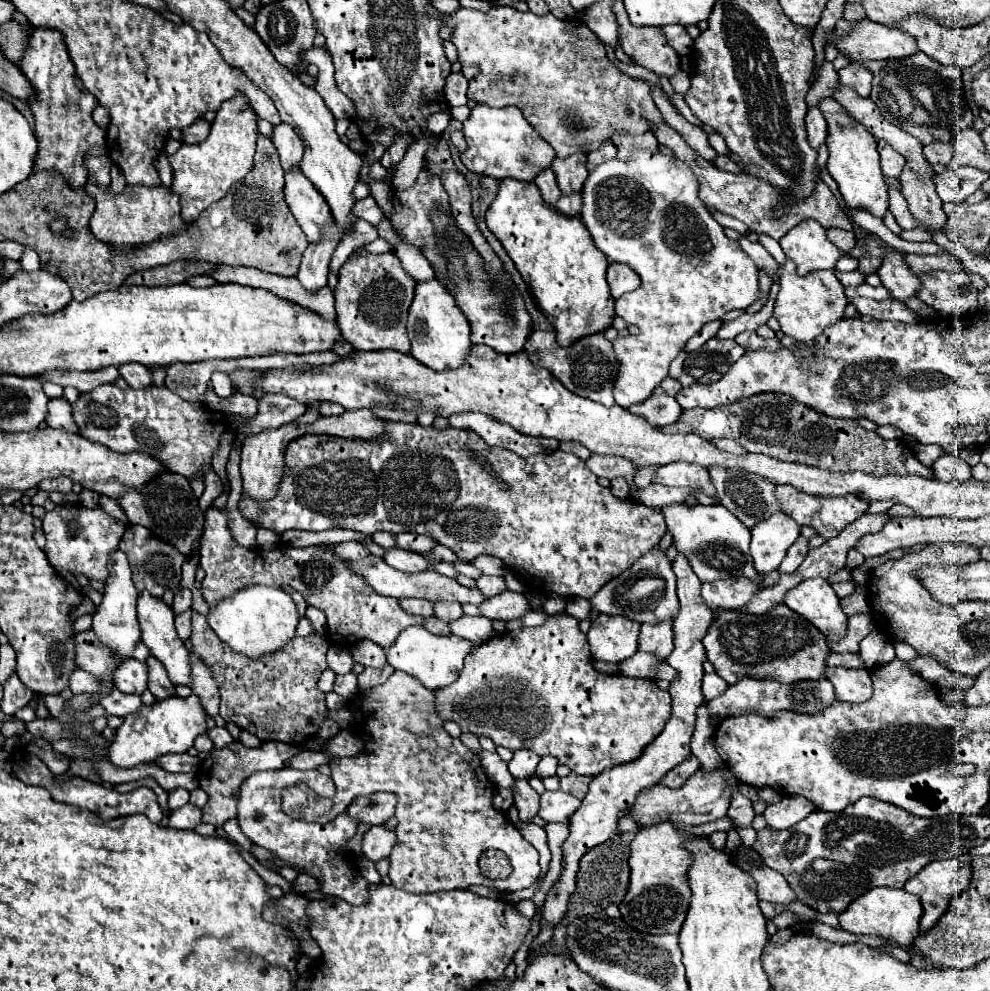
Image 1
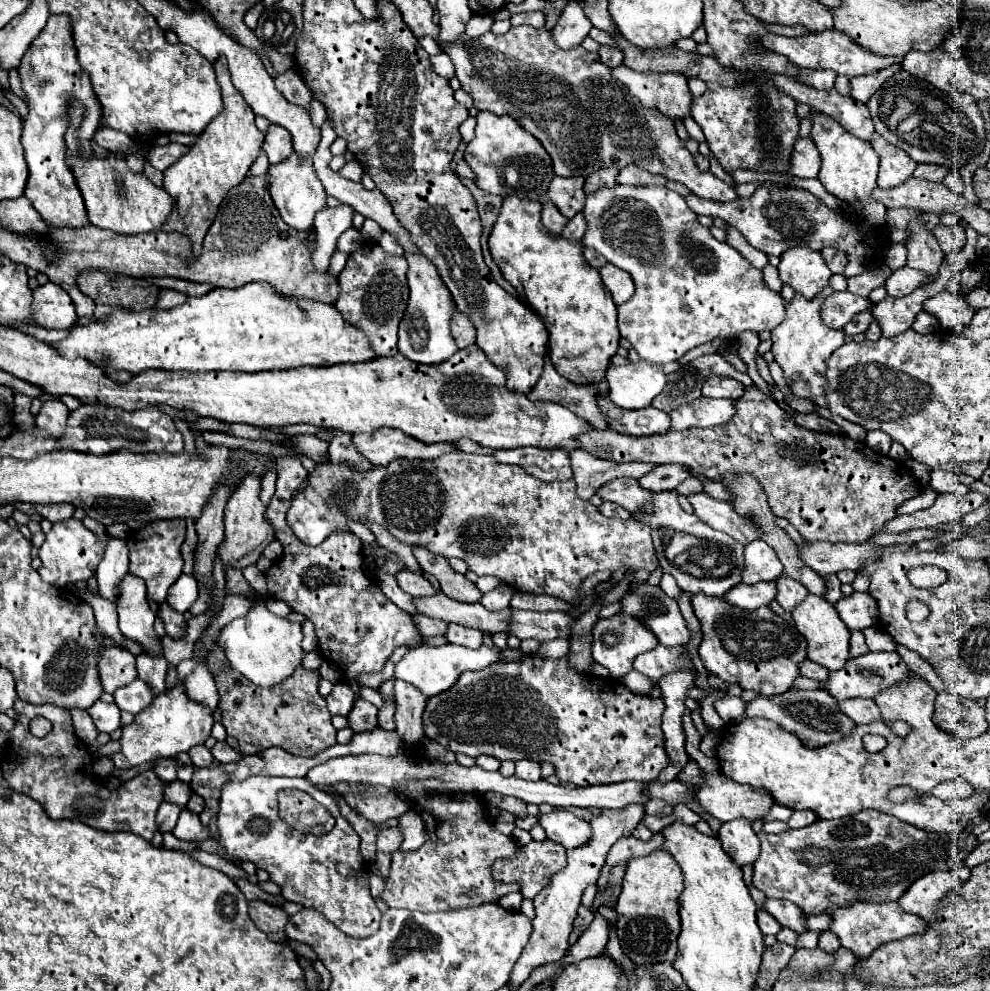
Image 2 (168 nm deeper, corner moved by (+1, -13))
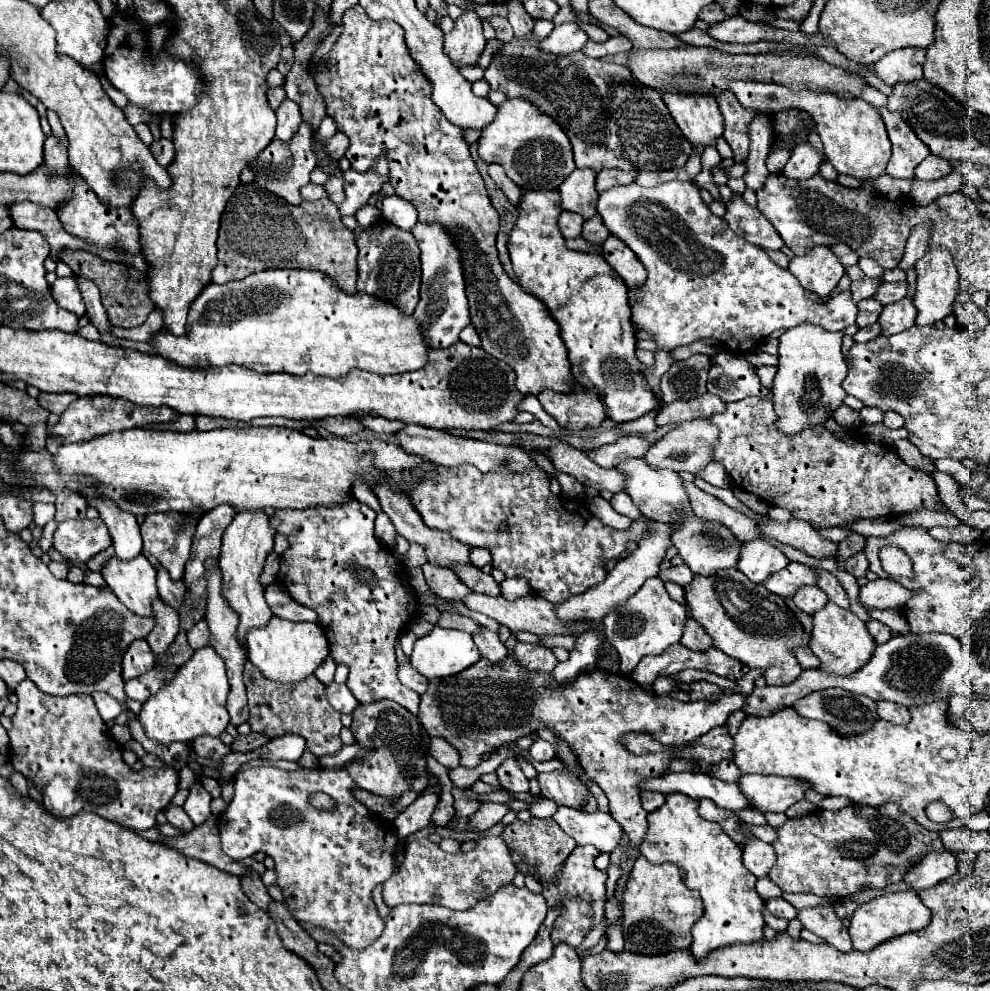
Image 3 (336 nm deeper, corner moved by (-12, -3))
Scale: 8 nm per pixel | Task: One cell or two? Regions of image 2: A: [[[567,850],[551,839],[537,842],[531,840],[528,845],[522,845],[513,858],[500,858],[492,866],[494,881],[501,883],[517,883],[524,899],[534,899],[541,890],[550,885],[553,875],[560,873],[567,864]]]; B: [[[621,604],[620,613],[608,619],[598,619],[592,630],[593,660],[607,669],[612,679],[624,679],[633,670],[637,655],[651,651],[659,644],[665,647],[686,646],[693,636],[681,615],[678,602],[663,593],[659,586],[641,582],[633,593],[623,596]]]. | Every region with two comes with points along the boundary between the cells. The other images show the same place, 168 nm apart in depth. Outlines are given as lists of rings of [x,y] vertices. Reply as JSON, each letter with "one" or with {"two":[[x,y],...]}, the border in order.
{"A":"one","B":{"two":[[620,613],[628,613],[638,618],[653,633],[659,643]]}}

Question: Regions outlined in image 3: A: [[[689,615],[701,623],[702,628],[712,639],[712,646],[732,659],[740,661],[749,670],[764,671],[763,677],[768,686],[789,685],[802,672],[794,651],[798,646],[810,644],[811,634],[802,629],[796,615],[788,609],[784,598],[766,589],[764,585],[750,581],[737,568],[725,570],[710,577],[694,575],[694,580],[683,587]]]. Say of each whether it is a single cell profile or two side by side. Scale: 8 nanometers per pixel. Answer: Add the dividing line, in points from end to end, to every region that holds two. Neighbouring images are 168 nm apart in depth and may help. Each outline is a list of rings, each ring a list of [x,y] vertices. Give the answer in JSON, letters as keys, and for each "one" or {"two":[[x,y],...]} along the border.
{"A":"one"}

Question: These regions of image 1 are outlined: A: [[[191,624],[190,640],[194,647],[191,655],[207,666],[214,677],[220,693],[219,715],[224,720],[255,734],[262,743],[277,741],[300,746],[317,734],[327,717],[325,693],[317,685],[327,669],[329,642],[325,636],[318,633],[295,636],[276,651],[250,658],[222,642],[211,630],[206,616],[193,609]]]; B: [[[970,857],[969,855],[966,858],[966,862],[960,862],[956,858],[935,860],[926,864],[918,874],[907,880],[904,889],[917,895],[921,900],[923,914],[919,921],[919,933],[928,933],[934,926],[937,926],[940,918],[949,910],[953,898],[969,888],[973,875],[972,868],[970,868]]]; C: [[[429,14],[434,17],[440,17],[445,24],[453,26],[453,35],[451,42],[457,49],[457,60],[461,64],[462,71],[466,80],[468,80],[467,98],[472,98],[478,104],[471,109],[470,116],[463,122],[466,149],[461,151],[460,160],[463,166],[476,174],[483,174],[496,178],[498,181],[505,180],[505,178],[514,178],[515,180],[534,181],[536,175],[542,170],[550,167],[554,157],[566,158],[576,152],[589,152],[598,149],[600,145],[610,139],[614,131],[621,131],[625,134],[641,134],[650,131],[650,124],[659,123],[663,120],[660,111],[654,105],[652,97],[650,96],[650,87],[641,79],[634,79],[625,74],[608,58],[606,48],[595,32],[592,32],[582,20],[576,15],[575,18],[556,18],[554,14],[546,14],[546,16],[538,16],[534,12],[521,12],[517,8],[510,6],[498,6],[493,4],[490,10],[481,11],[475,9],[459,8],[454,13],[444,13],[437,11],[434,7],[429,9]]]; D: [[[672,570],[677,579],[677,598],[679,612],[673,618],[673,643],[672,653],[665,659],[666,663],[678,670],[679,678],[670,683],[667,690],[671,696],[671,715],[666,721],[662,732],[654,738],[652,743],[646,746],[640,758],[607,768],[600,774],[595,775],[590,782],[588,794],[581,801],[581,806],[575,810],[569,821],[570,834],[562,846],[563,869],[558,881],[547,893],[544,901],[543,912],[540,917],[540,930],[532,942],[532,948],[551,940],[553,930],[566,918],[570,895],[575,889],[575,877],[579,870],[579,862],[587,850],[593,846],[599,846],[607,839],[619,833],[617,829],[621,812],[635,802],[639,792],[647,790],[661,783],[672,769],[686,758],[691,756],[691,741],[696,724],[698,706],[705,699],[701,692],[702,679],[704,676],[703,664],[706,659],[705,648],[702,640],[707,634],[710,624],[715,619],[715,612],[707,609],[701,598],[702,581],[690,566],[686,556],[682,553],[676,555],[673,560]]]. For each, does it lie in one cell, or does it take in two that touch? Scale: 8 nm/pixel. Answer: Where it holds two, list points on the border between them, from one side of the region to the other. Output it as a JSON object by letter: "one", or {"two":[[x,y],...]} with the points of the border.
{"A":"one","B":"one","C":{"two":[[478,103],[487,103],[495,107],[517,107],[528,124],[551,147],[555,156]]},"D":"one"}

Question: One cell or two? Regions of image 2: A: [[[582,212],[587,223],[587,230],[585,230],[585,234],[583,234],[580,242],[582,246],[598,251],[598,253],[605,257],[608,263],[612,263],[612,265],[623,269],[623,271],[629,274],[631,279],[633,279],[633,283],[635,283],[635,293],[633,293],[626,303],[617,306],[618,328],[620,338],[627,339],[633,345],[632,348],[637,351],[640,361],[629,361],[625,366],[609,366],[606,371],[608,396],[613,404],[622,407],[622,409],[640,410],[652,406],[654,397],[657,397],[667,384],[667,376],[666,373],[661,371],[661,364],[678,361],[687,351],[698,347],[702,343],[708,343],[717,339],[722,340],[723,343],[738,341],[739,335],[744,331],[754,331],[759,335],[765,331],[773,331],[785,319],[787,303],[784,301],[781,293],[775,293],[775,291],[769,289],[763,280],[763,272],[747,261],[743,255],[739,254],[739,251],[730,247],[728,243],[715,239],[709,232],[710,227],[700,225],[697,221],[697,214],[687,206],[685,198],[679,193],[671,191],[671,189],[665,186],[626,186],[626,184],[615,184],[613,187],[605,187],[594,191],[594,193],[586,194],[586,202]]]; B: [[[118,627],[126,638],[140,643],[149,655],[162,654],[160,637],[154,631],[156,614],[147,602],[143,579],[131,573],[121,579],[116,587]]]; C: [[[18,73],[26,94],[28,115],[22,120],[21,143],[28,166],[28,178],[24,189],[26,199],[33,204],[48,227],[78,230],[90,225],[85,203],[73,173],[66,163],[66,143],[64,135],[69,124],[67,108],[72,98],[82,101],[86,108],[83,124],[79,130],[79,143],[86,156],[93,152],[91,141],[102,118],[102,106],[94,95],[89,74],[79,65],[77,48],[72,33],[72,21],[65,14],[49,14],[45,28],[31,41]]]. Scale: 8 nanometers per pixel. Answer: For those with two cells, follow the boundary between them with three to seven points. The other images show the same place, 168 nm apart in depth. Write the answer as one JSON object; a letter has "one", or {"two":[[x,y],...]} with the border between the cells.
{"A":"one","B":"one","C":"one"}

